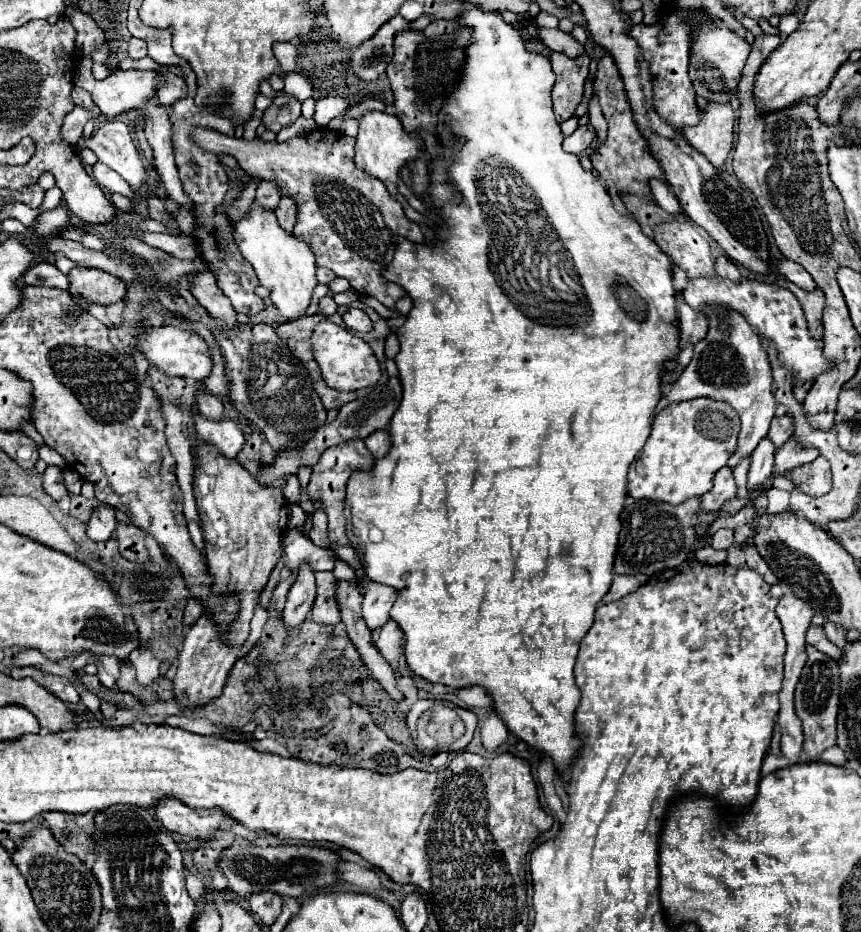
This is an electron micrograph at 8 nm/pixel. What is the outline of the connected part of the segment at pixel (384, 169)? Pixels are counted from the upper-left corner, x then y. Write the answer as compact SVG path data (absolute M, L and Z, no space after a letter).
M365 112L359 118L359 134L355 144L355 166L369 176L381 180L383 184L393 182L399 184L401 180L401 168L405 168L409 162L417 160L423 152L423 140L419 136L409 136L403 128L397 116L385 114L385 112Z

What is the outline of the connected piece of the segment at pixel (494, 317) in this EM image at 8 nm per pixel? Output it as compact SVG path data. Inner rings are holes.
M469 6L459 16L459 22L473 28L473 42L469 44L471 50L459 88L447 100L445 112L449 116L453 134L467 138L467 142L465 148L457 152L445 148L443 154L457 156L455 164L449 166L449 182L457 186L457 196L461 196L461 202L455 206L445 206L443 210L443 244L423 246L401 240L393 262L383 272L387 280L401 284L413 298L409 318L405 326L397 330L401 352L397 354L395 362L399 366L403 384L403 400L401 408L395 412L389 424L393 438L391 450L385 458L375 462L371 472L355 472L351 476L346 487L345 506L349 505L349 530L351 538L355 538L353 548L359 550L357 556L362 566L365 566L369 580L405 590L393 604L391 618L405 632L405 656L409 668L429 682L441 682L451 688L463 688L471 684L487 688L493 696L495 712L503 722L507 722L509 730L519 740L549 754L555 760L555 768L563 772L565 766L571 764L579 746L573 726L573 714L579 702L573 666L580 642L593 624L595 606L611 586L611 568L621 528L619 514L627 496L627 470L637 452L643 448L651 430L651 416L661 398L661 364L679 352L673 288L675 264L669 254L665 254L651 238L641 232L635 220L621 216L613 208L605 186L601 186L601 182L595 180L591 172L581 168L579 156L563 152L563 134L551 110L551 88L555 84L555 74L547 58L527 52L525 40L531 36L525 30L515 30L497 12L481 12L475 6ZM477 140L495 140L495 156L491 158L483 154L487 152L487 146L473 144ZM503 170L509 170L515 180L521 180L533 192L537 208L525 210L523 206L515 206L511 200L507 200L505 194L499 194L497 184ZM567 274L575 274L579 284L567 284Z

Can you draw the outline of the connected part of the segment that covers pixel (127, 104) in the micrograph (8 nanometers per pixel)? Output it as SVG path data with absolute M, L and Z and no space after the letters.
M85 58L79 60L79 64L75 68L75 74L73 74L75 86L81 86L83 90L87 90L93 96L99 110L107 118L113 118L113 116L117 116L121 112L127 112L129 108L145 106L151 98L157 96L159 78L161 76L157 76L157 70L117 70L117 72L109 74L105 80L95 80L91 76L91 60L85 60Z

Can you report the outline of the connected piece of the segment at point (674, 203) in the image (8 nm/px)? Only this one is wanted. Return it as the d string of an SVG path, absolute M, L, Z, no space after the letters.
M651 180L651 188L653 188L653 196L655 196L657 204L659 204L665 212L669 212L669 214L673 214L673 216L681 216L681 214L683 214L683 208L681 208L679 200L673 196L673 192L671 192L663 182Z

